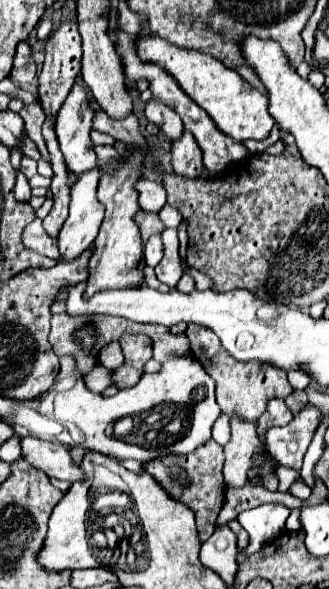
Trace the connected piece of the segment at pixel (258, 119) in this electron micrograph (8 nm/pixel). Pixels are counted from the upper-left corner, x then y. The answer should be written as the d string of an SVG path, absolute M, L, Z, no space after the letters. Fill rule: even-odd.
M143 37L137 41L137 53L143 61L159 63L163 69L167 69L179 83L179 87L201 107L209 113L213 123L219 127L221 133L231 137L237 143L245 143L247 139L261 141L269 137L275 121L269 115L269 105L265 101L265 95L253 89L237 71L227 69L219 59L213 59L211 55L181 49L175 45L167 45L161 37Z

